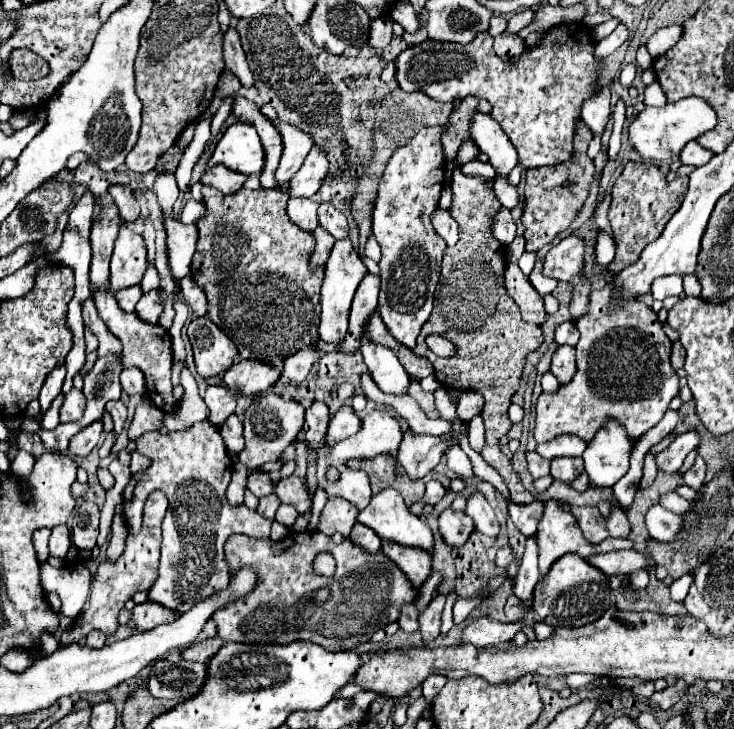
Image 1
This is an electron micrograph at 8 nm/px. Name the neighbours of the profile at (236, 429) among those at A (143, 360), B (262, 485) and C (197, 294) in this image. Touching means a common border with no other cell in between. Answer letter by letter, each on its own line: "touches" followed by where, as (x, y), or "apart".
A: apart
B: apart
C: apart

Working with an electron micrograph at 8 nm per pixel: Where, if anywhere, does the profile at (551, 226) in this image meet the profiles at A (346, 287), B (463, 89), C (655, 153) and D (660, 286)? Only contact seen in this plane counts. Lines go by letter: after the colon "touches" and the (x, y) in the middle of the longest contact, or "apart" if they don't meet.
A: apart
B: touches (561, 162)
C: apart
D: apart

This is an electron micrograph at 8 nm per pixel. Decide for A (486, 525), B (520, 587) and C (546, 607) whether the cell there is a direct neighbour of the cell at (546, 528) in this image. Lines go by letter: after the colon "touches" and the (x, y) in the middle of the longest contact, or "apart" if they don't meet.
A: apart
B: touches (537, 557)
C: touches (562, 556)

